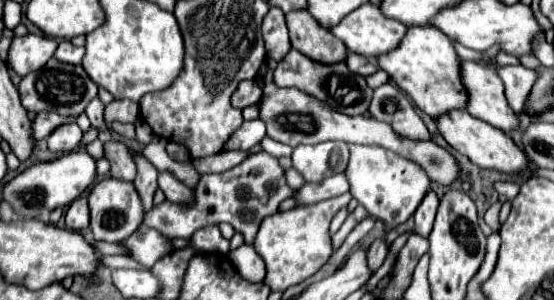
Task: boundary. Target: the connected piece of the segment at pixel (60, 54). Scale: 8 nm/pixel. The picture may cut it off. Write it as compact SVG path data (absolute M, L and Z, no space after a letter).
M59 41L59 47L55 51L55 59L73 65L79 65L83 55L85 55L85 47L75 47L71 41Z

